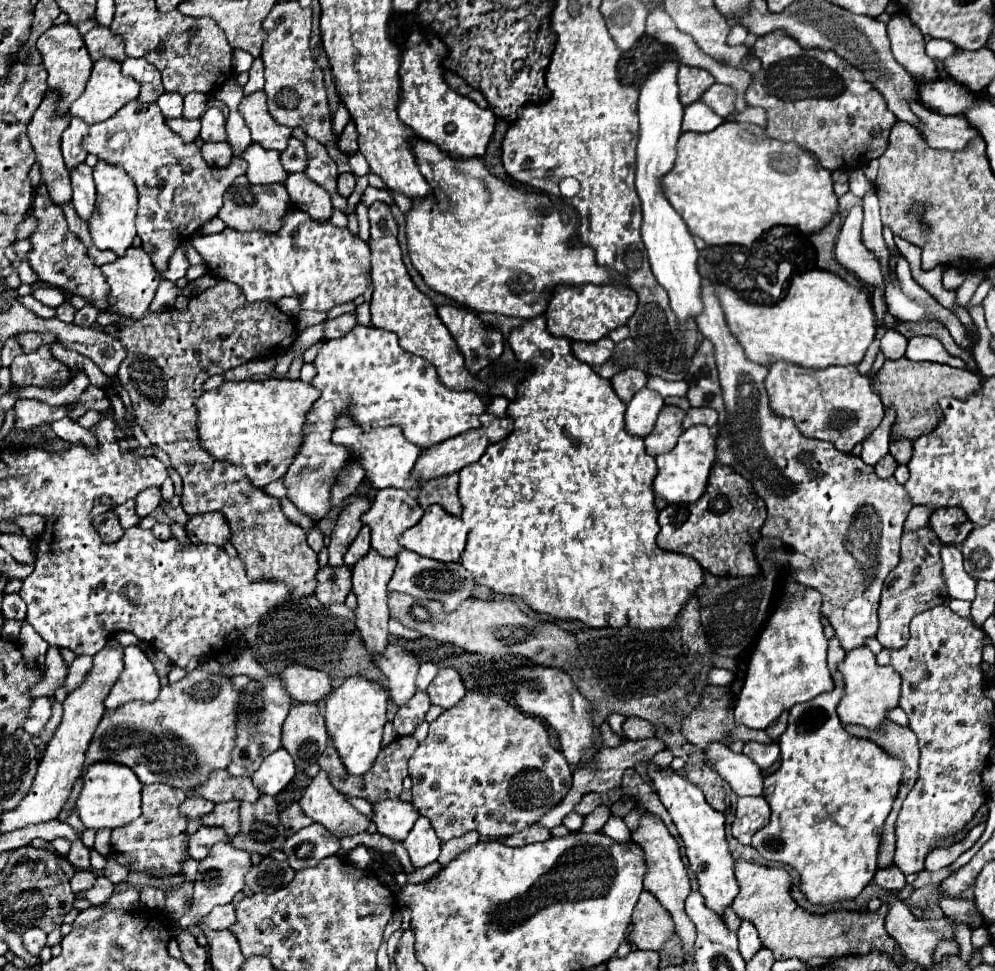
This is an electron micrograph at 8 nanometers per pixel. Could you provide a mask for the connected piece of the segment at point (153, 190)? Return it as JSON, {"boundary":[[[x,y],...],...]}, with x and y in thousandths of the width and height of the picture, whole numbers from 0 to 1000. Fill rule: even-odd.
{"boundary":[[[135,103],[127,107],[127,111],[121,111],[111,124],[92,128],[84,152],[101,165],[121,171],[135,185],[141,206],[137,222],[139,243],[161,284],[167,280],[175,257],[207,227],[217,225],[223,214],[223,200],[237,181],[247,177],[247,165],[243,163],[223,173],[211,171],[195,146],[183,146],[183,142],[169,132],[167,122],[155,105]]]}

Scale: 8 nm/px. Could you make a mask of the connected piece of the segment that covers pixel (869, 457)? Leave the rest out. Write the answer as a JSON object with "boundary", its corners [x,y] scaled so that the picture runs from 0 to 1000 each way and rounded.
{"boundary":[[[892,422],[886,437],[866,455],[868,463],[866,463],[866,474],[874,480],[880,480],[890,468],[892,468],[892,457],[894,457],[894,449],[892,449],[892,443],[894,443],[894,437],[898,433],[898,422]]]}

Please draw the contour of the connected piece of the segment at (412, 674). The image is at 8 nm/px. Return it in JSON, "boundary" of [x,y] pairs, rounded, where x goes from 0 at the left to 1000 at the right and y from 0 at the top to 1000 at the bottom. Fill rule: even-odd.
{"boundary":[[[390,665],[388,671],[376,678],[378,686],[390,698],[390,713],[398,727],[408,725],[418,715],[418,692],[420,692],[420,678],[408,671],[402,665]]]}

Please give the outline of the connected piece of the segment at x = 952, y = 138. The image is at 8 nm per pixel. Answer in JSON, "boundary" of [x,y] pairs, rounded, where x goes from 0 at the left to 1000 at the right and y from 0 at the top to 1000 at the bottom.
{"boundary":[[[921,105],[915,107],[917,115],[927,124],[925,138],[939,152],[949,154],[969,154],[977,142],[983,140],[983,134],[973,128],[971,119],[949,119]]]}

